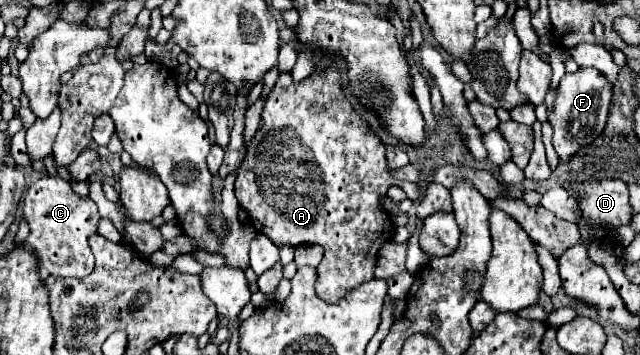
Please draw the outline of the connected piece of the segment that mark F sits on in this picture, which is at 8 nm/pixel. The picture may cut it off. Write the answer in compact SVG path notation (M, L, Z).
M579 68L575 74L565 74L559 82L559 94L555 108L549 112L549 122L553 126L553 146L563 162L567 162L581 146L591 144L605 128L607 110L613 96L613 84L597 68Z

